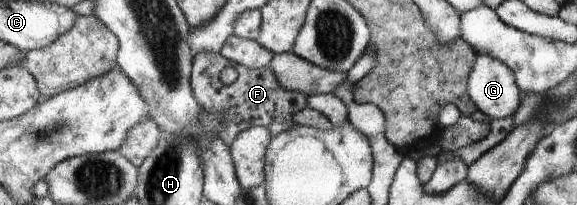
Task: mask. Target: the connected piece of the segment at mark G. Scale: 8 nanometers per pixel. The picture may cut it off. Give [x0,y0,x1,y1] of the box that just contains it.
[469,55,522,121]

